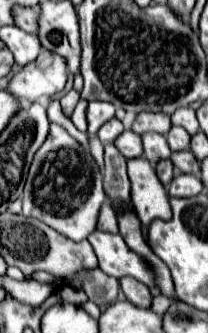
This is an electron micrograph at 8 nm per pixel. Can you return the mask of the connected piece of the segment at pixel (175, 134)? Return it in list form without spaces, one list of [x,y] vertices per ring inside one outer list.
[[[172,126],[170,132],[166,134],[166,140],[168,140],[168,146],[170,150],[186,150],[188,144],[190,144],[190,134],[184,132],[184,128],[180,126]]]

